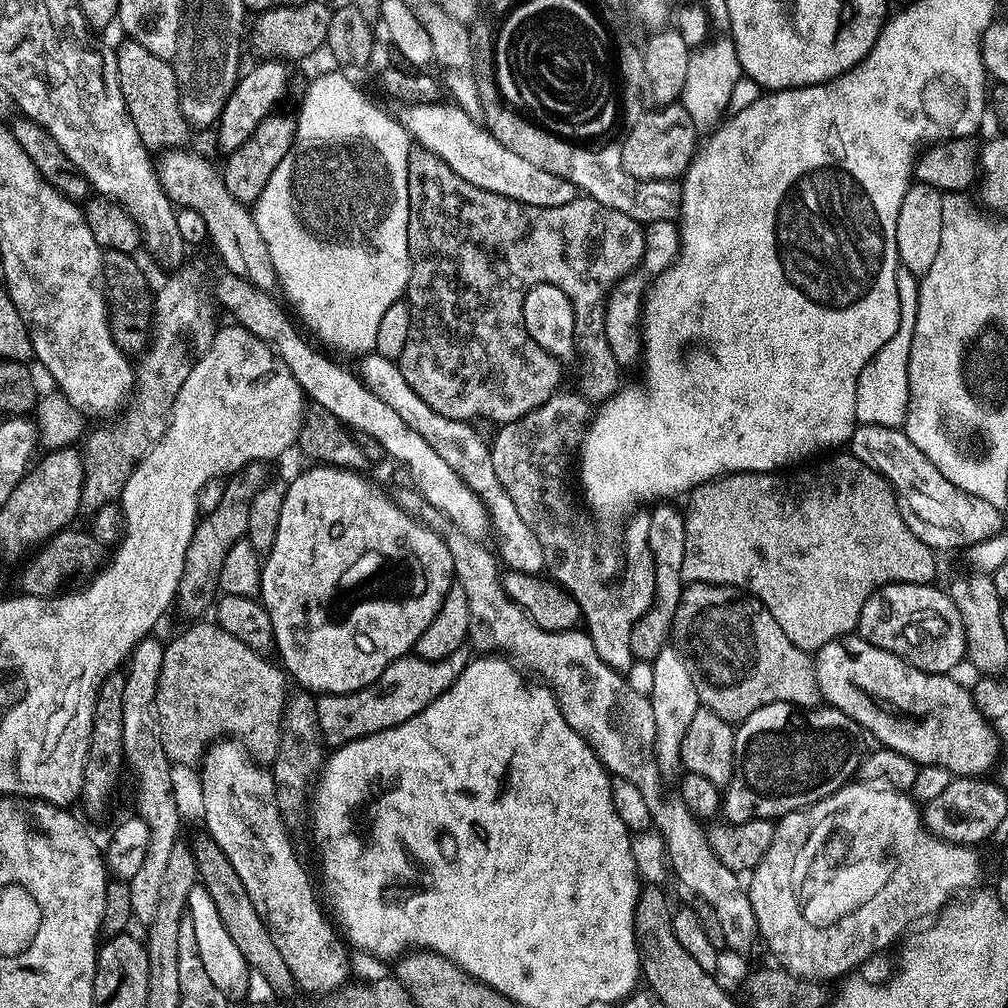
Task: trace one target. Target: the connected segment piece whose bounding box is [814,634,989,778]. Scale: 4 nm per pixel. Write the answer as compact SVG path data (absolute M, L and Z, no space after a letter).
M859 634L840 636L834 642L828 642L826 646L820 648L819 652L815 653L814 663L816 665L816 677L818 678L818 686L820 687L820 695L823 703L827 705L827 707L842 710L842 714L846 714L851 718L867 735L869 732L869 734L877 740L875 742L877 745L885 748L893 748L898 754L906 754L906 758L910 758L918 766L925 764L941 764L943 768L950 770L953 777L956 778L961 776L979 777L981 774L986 774L986 762L988 762L988 734L986 734L986 726L989 722L986 717L980 713L971 691L969 691L967 687L963 688L963 686L955 680L955 675L918 670L914 666L910 666L906 663L902 658L898 658L894 654L890 654L870 642L866 642Z

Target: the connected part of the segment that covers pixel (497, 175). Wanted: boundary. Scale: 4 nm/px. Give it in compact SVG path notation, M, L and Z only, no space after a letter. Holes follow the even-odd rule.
M452 102L403 105L396 119L419 146L438 155L460 178L484 190L514 198L530 206L564 206L575 200L578 189L560 175L536 169L535 165L511 153L487 129L473 122ZM448 103L448 104L447 104Z

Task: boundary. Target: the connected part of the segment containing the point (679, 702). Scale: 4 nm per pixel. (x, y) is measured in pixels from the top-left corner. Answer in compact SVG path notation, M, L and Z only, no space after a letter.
M669 646L664 648L662 654L658 654L658 658L651 661L651 666L653 668L654 684L650 699L652 701L652 709L654 710L654 726L656 727L657 760L665 773L676 771L676 773L679 773L682 768L680 762L682 738L685 737L686 729L690 726L690 721L694 718L694 714L702 705L698 698L698 690L694 686L694 678L692 677L689 661L679 647Z

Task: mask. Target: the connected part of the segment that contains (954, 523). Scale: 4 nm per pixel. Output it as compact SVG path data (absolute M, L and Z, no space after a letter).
M857 426L852 431L850 452L853 456L863 457L886 477L906 509L908 525L914 534L937 553L943 554L951 548L971 549L973 544L980 544L1000 531L1001 509L960 492L954 482L946 482L946 478L938 474L938 466L934 466L934 462L930 462L930 458L926 458L926 454L922 454L922 450L918 450L900 428Z

